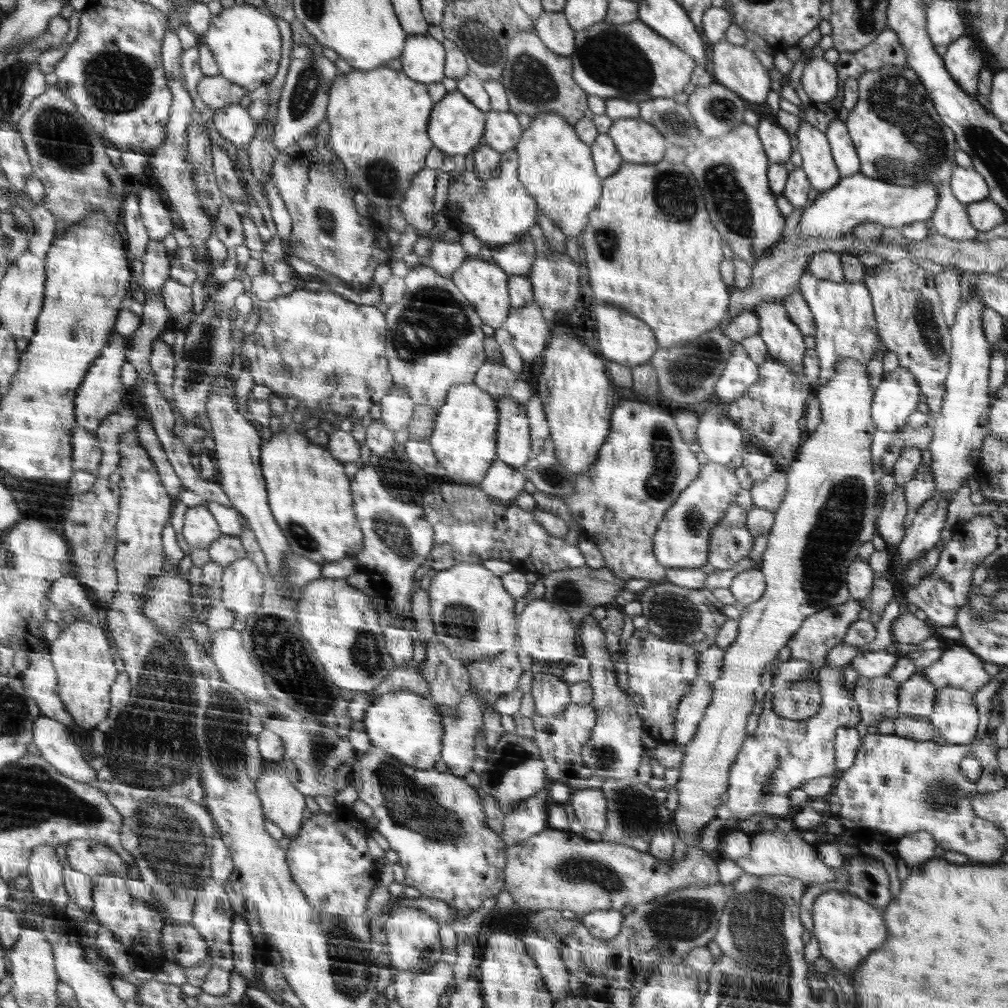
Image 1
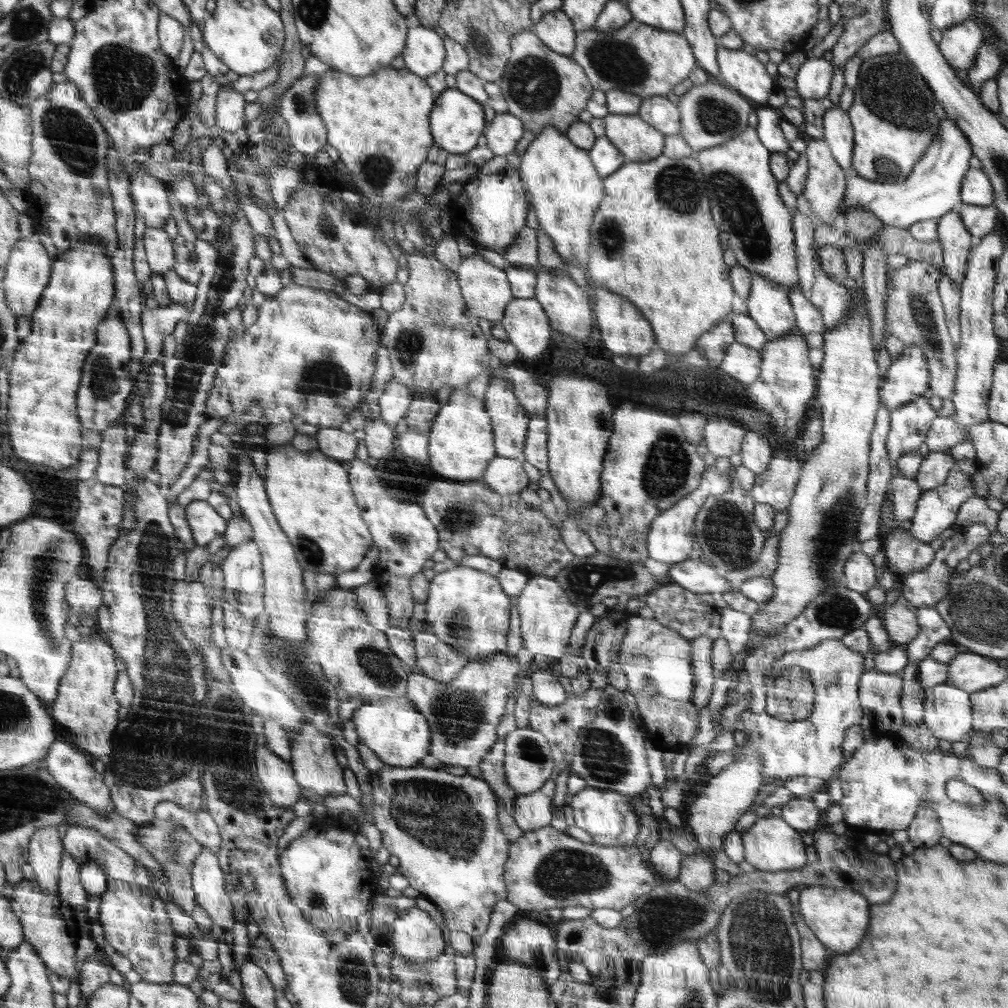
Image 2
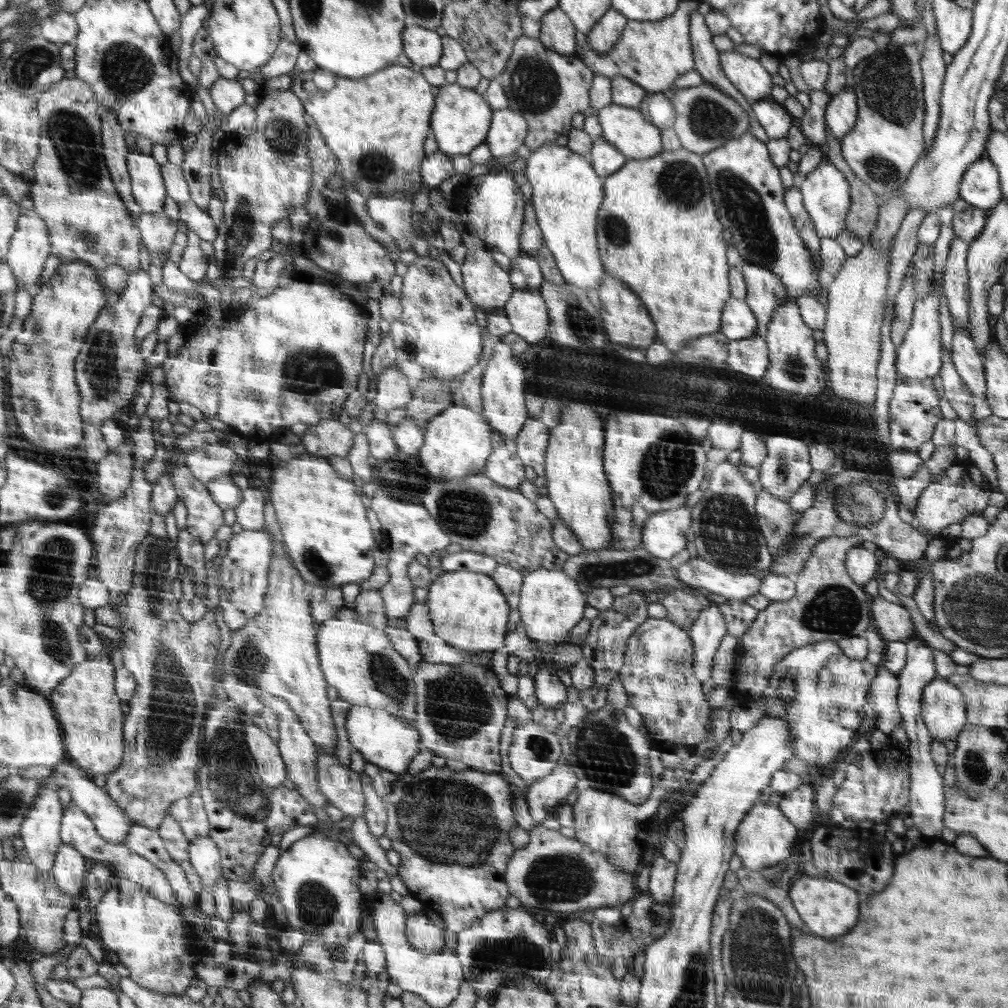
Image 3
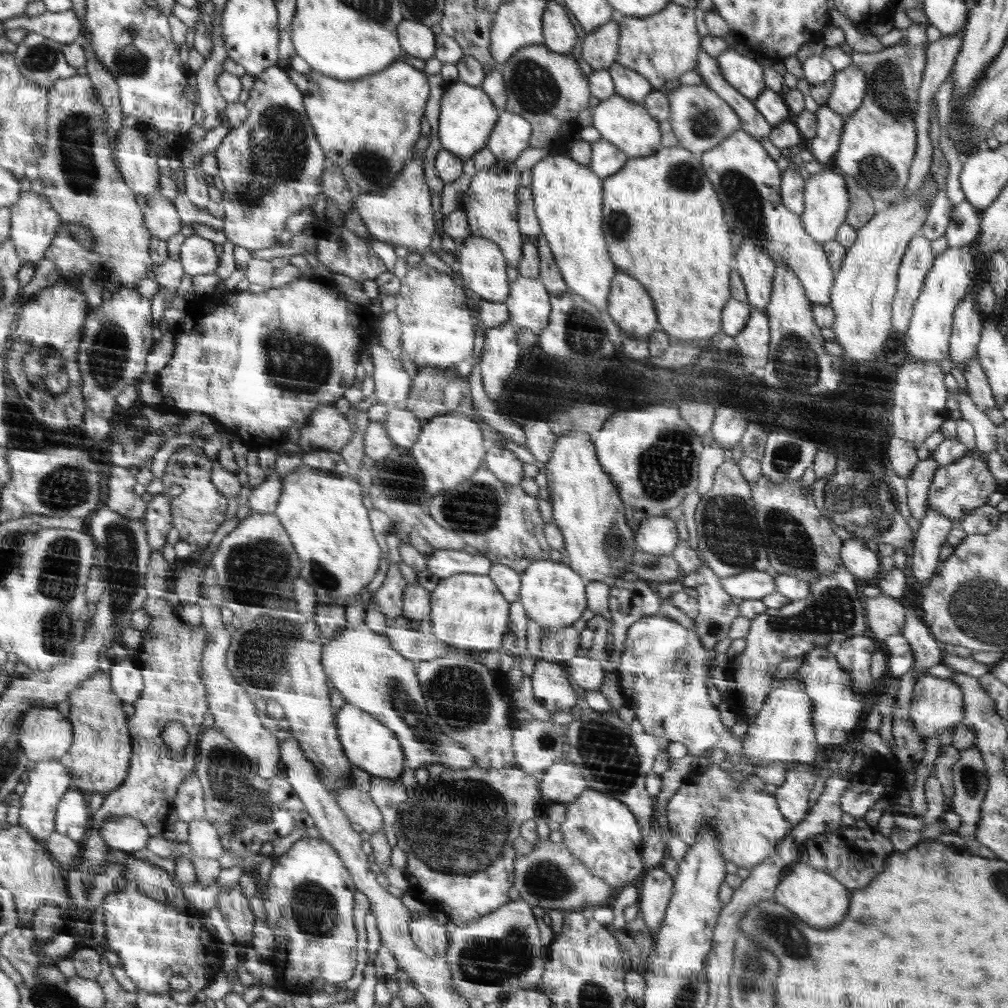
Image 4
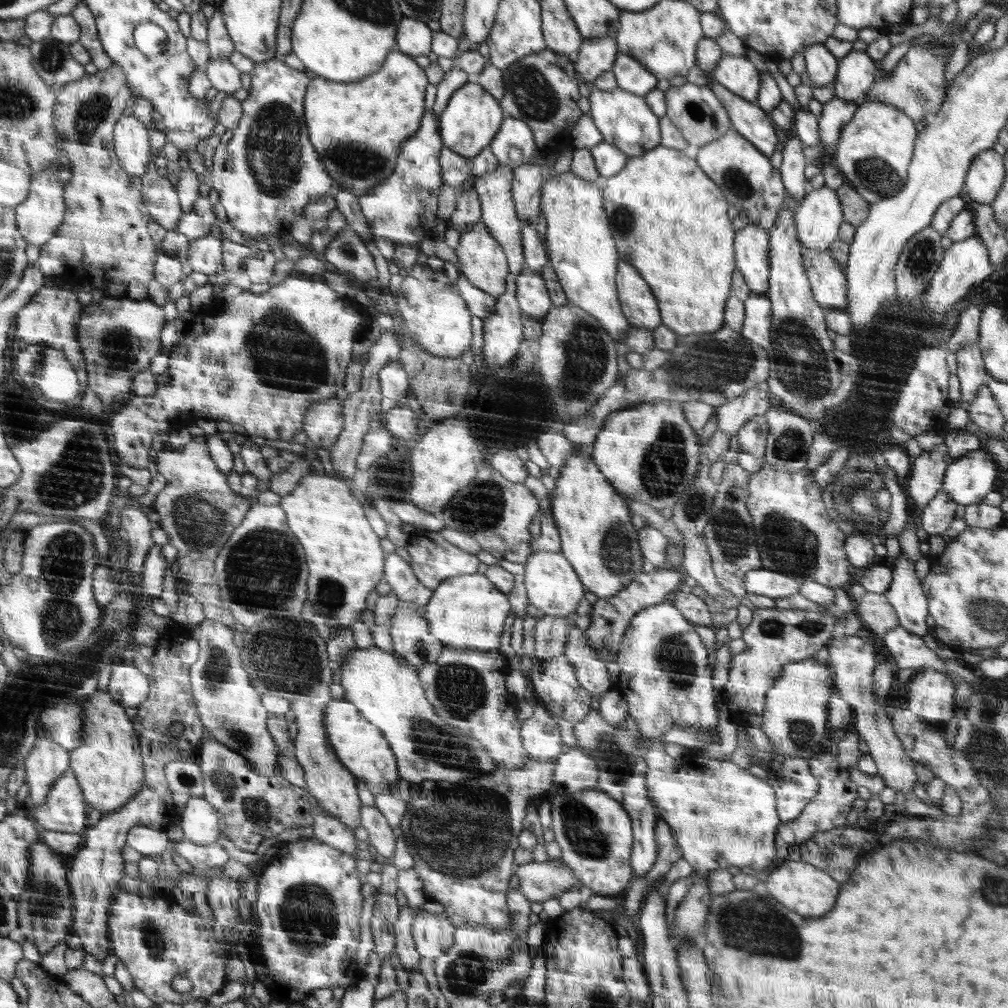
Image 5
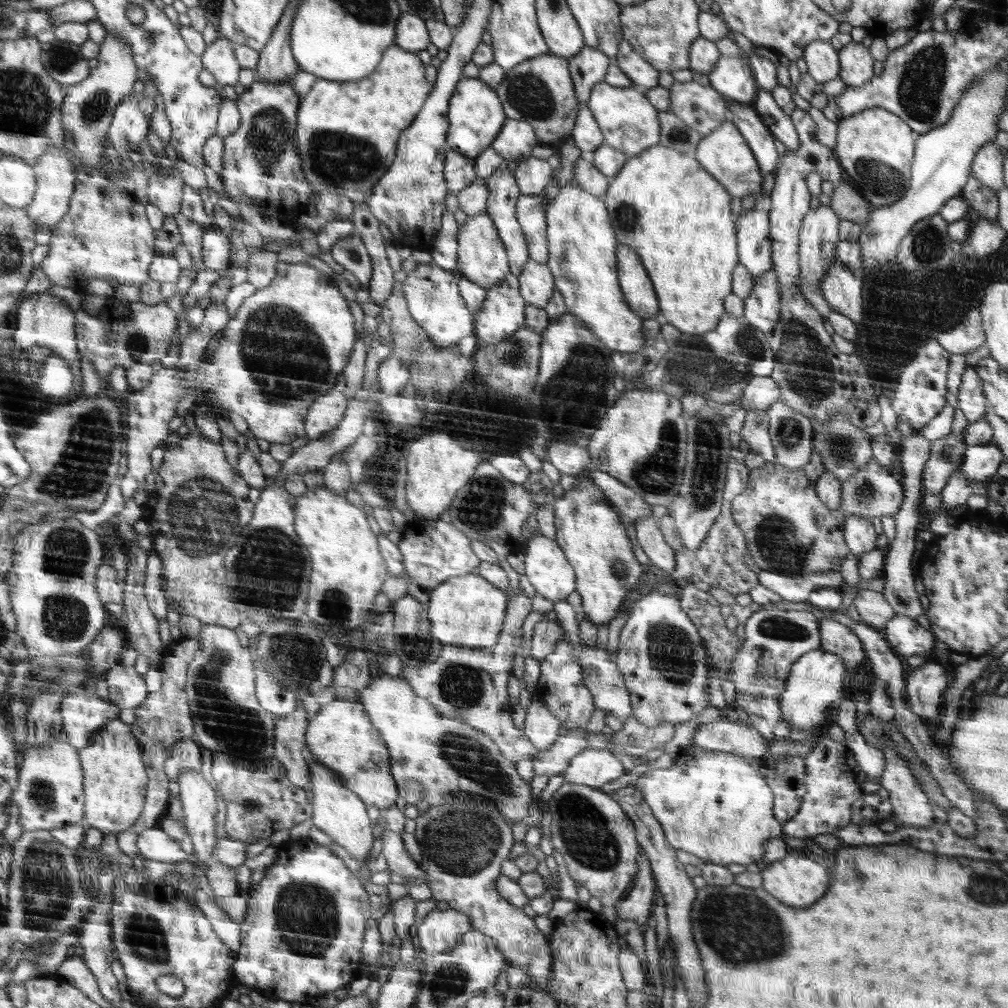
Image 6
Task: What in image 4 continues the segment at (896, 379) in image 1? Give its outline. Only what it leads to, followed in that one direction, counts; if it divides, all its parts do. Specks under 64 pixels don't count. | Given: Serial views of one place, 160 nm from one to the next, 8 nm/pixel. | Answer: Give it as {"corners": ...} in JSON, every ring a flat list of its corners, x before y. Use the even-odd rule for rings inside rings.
{"corners":[[970,245,948,247,935,257,924,284,912,309,911,322,902,338,907,362,941,362,949,356,954,308,966,296,979,272,978,264]]}

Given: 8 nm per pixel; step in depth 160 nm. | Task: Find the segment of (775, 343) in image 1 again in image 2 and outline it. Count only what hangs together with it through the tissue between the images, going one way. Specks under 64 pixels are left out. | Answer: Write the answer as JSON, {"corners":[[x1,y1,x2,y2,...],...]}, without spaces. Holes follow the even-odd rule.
{"corners":[[753,274,747,303,748,315,764,332,767,342,798,330,787,287]]}

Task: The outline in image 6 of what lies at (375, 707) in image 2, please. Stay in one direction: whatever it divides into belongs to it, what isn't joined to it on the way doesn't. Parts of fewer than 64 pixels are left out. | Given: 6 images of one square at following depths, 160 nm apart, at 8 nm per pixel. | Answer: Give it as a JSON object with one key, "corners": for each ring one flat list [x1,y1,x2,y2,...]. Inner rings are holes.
{"corners":[[335,698,321,706,316,715,307,719,305,743,307,755,337,772,345,785,366,804,382,811,402,800,391,773,391,758,386,743,360,701]]}

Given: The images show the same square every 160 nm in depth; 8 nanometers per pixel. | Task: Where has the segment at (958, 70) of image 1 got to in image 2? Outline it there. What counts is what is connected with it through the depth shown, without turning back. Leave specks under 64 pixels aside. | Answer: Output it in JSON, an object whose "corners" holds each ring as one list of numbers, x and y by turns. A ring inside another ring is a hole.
{"corners":[[972,16,958,26,944,29,939,45,945,59,953,68,968,72,984,39,983,25]]}

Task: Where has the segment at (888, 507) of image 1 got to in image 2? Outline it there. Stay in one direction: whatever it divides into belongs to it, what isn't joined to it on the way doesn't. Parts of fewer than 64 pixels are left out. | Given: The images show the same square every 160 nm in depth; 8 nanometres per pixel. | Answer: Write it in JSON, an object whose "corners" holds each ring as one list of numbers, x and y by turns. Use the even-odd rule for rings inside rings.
{"corners":[[898,474,889,482,892,486,892,508,896,520,911,520,921,498,921,488,914,478]]}

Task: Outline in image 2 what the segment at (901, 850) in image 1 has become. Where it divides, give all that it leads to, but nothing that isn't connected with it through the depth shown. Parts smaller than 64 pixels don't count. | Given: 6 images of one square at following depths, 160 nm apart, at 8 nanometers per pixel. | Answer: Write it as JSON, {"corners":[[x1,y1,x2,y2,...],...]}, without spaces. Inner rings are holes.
{"corners":[[924,804,918,807,917,816,906,831,910,842,918,850,938,845,938,841,943,836,942,828,938,824,938,816,932,812,932,807]]}

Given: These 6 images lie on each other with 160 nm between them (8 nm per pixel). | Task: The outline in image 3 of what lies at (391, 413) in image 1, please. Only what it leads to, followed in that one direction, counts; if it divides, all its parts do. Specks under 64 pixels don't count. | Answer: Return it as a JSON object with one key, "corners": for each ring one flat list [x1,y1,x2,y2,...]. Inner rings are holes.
{"corners":[[394,364,380,374,374,401,386,411,404,408,413,398,412,390,412,383]]}

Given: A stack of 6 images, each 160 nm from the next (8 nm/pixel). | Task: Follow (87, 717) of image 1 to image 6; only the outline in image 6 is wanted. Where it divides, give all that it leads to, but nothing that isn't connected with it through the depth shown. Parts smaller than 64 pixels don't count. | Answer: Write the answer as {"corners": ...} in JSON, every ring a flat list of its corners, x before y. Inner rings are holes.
{"corners":[[117,717,94,734,86,748,79,749,81,765,85,768,86,827,98,829,103,836,119,835,120,832,130,829,137,823,144,811,149,775,148,772,144,772,145,761,140,760,142,746,140,742,136,742,136,739,133,732,130,732,130,728,124,722,120,722]]}

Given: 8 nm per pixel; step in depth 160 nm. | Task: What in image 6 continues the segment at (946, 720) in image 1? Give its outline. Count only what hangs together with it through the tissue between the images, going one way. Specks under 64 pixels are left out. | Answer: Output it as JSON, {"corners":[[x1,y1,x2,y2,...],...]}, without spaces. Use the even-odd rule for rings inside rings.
{"corners":[[936,658,912,668,906,680,906,701,909,709,923,719,936,718,938,706,945,703,946,688,948,676,944,672,944,666,940,666]]}

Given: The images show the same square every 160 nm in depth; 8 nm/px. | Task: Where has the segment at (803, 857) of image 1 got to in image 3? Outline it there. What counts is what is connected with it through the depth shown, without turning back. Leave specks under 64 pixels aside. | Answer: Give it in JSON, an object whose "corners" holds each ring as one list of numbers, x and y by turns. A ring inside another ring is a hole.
{"corners":[[772,800,759,801,738,828,736,854,742,861,742,867,748,870,761,871,786,861,786,858,792,854,792,844,794,844,796,836,798,836,796,825,781,812,777,803,773,803]]}

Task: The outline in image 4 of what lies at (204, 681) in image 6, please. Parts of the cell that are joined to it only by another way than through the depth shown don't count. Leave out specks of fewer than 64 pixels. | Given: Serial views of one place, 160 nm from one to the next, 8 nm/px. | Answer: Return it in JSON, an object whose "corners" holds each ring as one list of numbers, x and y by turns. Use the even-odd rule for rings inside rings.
{"corners":[[199,592,199,604,201,608,201,625,208,632,208,644,204,650,202,658,201,676,206,676,206,684,210,684,210,718,209,722,213,726,220,728,226,737,229,737,241,751,250,758,254,771,258,776,265,779,276,777,278,766,280,766,281,746,278,746,278,738,274,738,269,730,266,730,265,724,260,724,261,718,257,705,252,702,250,694,238,684,237,677,229,671,226,666,228,650,230,647,230,634,224,630,222,620,220,620,220,607,210,608,206,602,204,593]]}

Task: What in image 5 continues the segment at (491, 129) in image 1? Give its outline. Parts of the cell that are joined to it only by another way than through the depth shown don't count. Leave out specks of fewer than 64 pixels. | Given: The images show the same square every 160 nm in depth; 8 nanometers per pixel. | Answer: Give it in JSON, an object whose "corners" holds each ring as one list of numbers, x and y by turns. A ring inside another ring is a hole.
{"corners":[[506,116,496,138,489,144,489,149,500,164,517,167,525,165,535,155,535,145,530,127,518,118]]}

